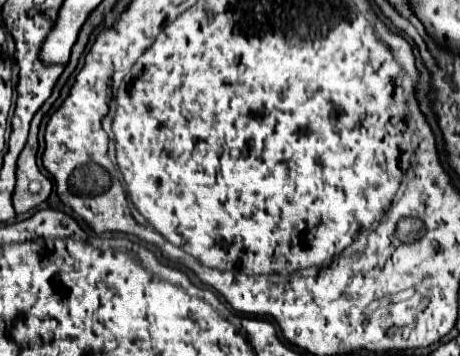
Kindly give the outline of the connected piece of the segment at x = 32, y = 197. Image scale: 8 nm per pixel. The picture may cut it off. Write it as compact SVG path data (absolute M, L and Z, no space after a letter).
M33 123L27 145L17 161L17 185L13 191L13 209L17 215L27 213L29 209L41 205L51 193L51 181L43 173L39 173L35 163L35 155L39 149L37 133L39 123Z

